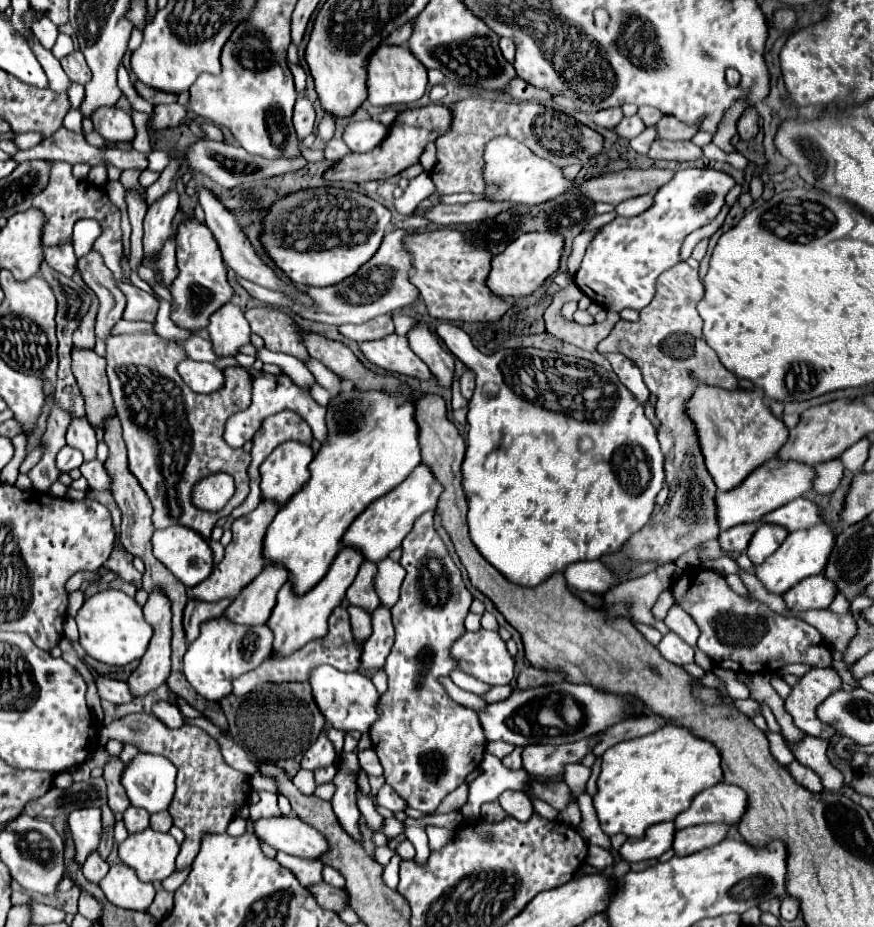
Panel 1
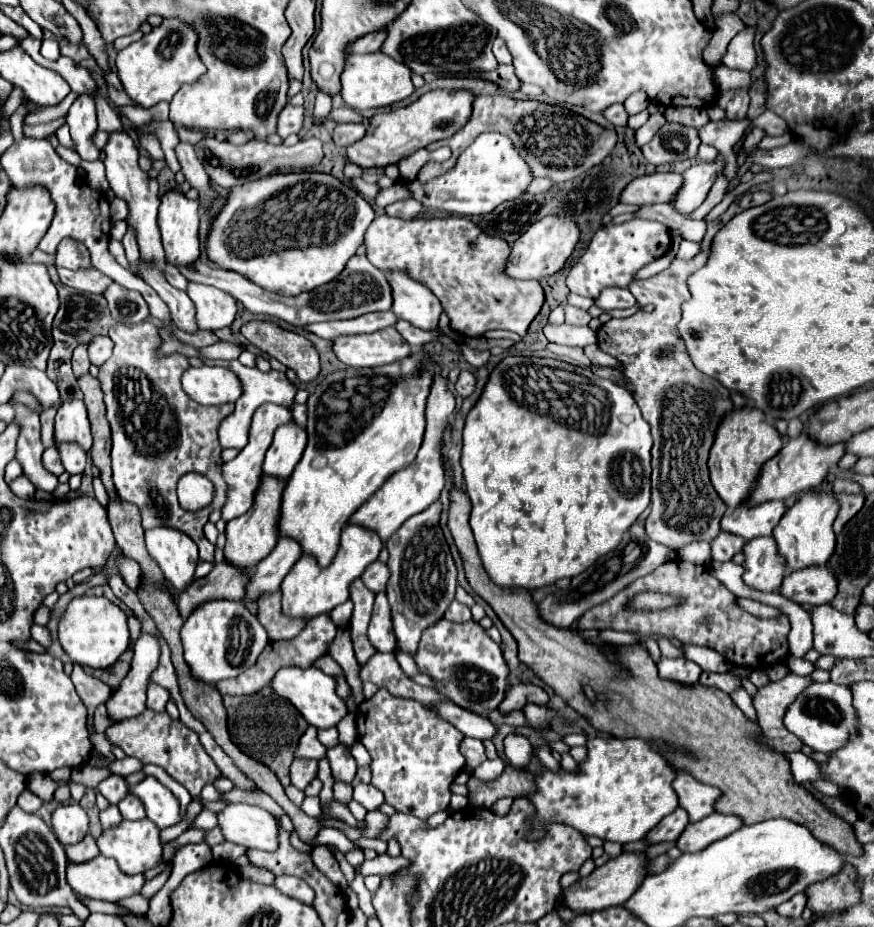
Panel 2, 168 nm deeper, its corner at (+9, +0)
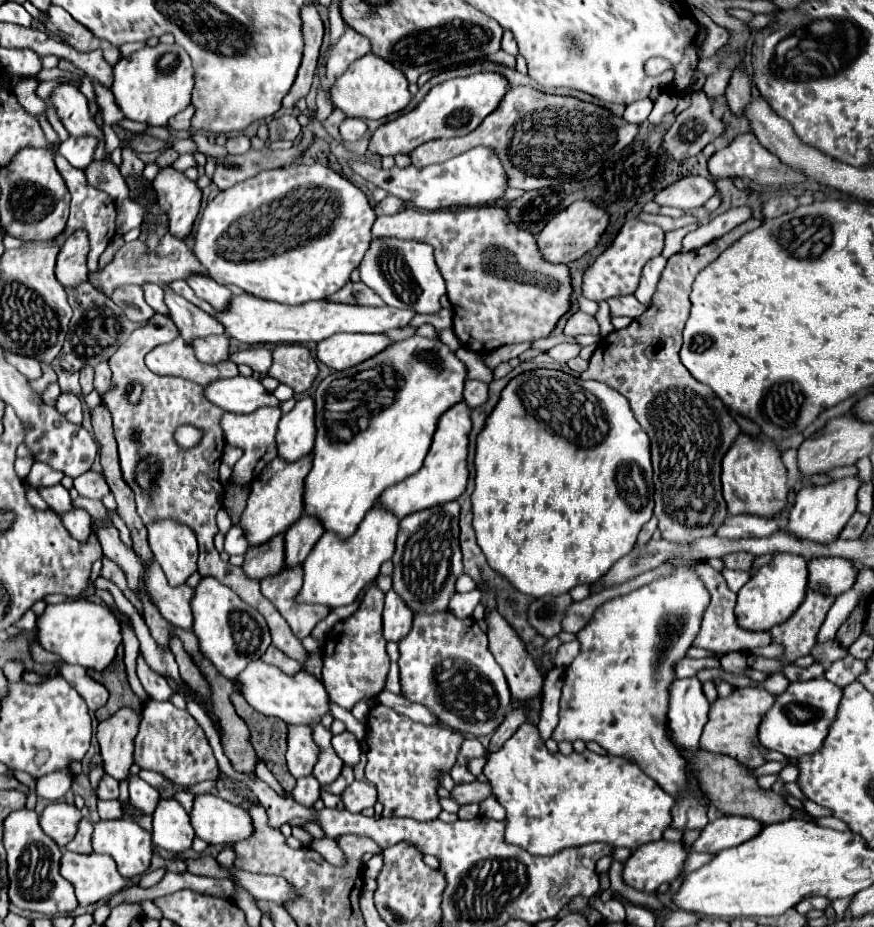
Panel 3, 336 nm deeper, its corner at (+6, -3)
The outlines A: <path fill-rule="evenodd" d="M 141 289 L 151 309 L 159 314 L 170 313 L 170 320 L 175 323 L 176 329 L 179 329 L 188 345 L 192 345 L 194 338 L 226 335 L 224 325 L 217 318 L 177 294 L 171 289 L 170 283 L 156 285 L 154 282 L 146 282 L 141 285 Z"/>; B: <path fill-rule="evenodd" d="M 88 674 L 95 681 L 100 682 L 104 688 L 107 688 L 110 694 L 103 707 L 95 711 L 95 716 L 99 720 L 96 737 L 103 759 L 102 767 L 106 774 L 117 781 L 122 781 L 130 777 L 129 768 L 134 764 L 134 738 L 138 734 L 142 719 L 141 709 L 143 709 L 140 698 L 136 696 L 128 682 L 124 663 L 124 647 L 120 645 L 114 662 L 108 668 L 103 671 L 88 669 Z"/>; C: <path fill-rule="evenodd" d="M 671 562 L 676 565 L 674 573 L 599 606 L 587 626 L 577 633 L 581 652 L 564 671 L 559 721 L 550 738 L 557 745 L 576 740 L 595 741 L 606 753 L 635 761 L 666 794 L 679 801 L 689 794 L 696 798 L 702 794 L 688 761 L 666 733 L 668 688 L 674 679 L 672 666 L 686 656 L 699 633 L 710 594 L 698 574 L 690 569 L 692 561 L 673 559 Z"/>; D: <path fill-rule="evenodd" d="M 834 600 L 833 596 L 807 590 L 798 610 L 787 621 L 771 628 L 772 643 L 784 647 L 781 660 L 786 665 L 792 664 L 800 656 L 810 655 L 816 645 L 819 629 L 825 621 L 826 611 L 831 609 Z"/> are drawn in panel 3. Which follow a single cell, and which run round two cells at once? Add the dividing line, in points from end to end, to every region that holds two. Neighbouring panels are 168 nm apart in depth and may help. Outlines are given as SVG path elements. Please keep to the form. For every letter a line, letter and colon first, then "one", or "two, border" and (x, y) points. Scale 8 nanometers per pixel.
A: two, border (162, 285), (163, 301), (168, 312)
B: two, border (140, 712), (129, 706), (123, 706), (99, 722)
C: one
D: one

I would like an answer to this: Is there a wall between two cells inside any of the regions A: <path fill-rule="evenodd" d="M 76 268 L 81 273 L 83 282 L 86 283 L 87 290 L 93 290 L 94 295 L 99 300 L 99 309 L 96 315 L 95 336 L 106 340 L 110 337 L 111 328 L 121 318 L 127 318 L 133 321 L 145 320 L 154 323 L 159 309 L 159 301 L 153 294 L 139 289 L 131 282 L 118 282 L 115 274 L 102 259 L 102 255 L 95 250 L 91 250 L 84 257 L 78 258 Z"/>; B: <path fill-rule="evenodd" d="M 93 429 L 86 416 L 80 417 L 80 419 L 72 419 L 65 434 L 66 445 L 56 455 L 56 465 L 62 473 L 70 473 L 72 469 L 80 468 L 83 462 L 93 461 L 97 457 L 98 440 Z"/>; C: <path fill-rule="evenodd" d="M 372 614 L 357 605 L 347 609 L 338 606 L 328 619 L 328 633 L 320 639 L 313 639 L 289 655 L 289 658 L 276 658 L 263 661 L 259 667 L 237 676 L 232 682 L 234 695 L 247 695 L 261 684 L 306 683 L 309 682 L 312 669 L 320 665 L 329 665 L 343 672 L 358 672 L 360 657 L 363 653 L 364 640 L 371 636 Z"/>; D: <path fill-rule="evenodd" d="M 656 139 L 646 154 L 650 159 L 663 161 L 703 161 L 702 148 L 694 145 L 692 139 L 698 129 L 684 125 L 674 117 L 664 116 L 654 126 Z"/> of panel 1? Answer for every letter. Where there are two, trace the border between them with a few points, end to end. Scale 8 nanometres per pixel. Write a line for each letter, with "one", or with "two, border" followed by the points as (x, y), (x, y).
A: two, border (118, 282), (119, 289), (125, 297), (123, 317)
B: two, border (66, 444), (76, 448), (84, 461)
C: two, border (347, 609), (352, 633), (363, 641)
D: two, border (656, 139), (673, 139), (689, 140)

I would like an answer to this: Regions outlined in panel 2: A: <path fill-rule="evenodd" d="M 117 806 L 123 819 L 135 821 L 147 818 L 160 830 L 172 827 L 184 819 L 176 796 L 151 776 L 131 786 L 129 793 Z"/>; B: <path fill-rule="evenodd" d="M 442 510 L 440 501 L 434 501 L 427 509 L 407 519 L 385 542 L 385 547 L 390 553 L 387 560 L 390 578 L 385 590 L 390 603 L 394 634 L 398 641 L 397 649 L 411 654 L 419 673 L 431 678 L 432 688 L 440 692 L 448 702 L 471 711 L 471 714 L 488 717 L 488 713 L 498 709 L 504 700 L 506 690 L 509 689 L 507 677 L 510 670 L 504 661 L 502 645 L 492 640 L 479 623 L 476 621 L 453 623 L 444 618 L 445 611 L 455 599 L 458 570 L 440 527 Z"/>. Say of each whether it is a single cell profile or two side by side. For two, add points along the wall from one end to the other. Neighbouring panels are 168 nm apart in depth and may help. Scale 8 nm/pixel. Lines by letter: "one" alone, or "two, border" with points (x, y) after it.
A: two, border (129, 792), (133, 793), (142, 802), (147, 817)
B: two, border (443, 618), (433, 622), (421, 633), (417, 647), (411, 654)

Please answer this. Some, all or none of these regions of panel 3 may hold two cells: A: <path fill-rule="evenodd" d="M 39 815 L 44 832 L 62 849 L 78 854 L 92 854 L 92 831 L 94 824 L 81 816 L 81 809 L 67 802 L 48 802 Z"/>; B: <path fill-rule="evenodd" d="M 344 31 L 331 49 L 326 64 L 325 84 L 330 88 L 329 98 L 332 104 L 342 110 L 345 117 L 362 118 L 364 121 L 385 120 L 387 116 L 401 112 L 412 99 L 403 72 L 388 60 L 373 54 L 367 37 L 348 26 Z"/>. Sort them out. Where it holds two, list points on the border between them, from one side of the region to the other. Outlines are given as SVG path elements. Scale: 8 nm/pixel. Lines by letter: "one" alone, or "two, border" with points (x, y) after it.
A: two, border (84, 817), (78, 822), (78, 828), (74, 836), (64, 846), (65, 848)
B: two, border (371, 53), (365, 53), (355, 59), (329, 86)

